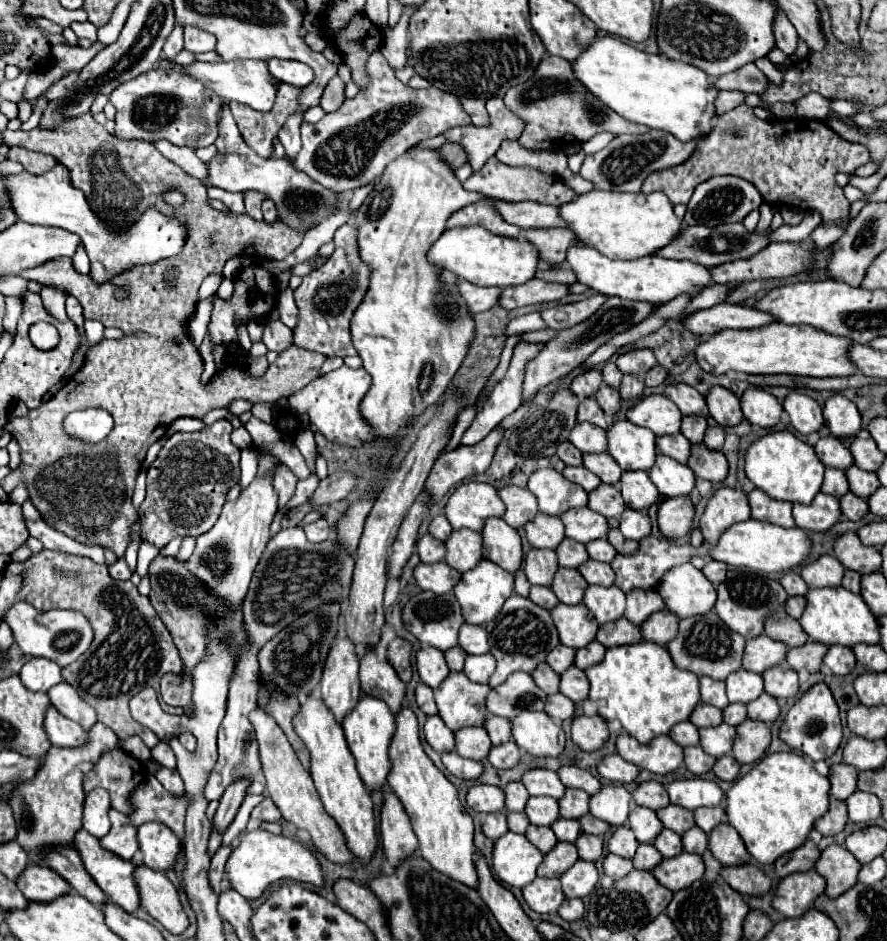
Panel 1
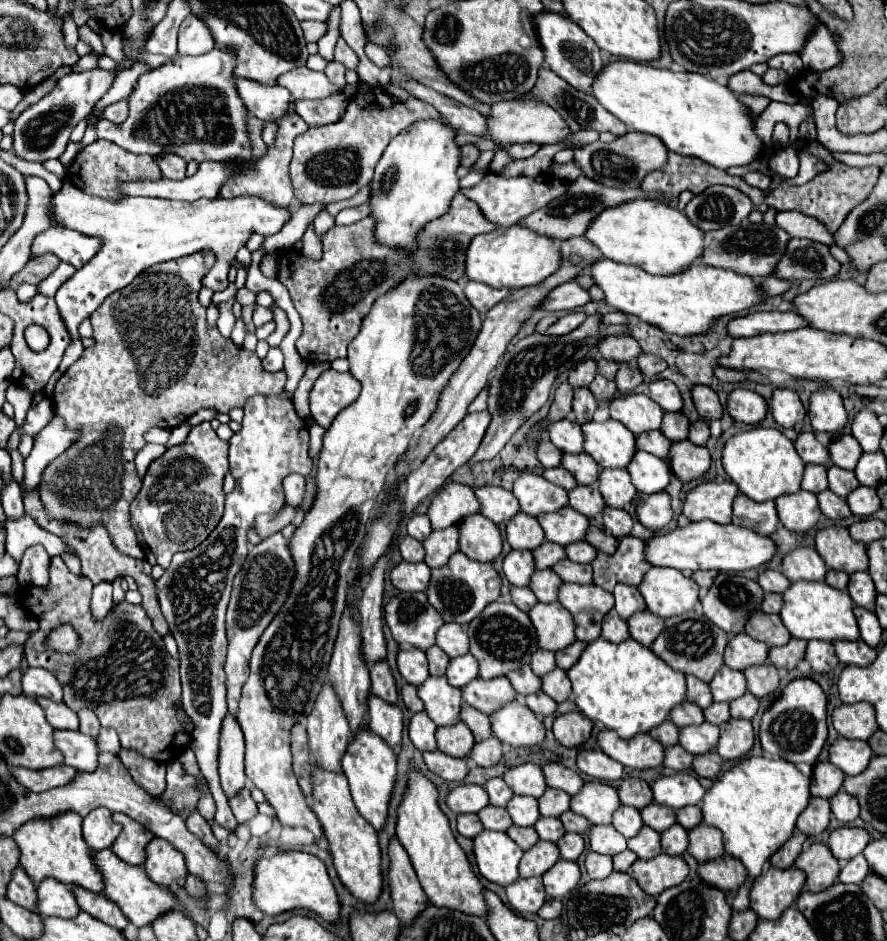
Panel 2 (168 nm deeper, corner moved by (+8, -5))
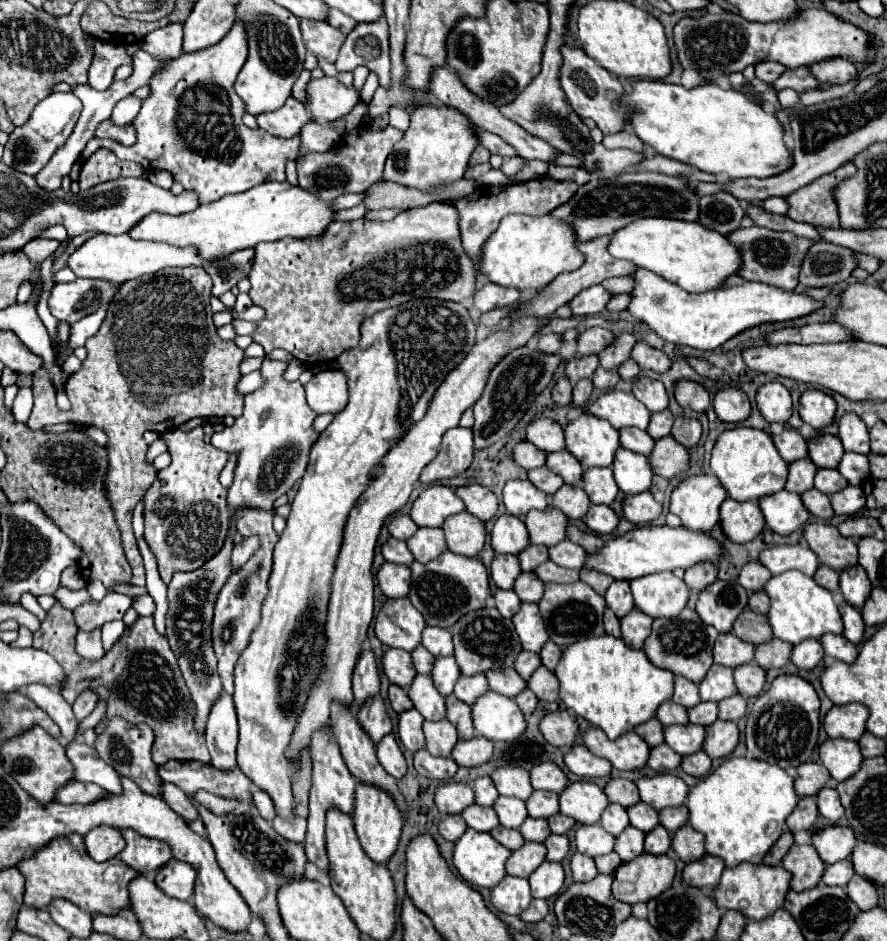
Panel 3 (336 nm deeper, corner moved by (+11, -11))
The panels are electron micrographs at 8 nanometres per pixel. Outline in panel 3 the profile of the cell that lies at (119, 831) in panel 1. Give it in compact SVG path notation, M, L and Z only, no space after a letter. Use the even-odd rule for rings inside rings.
M122 830L122 836L126 840L126 848L120 852L120 860L140 874L156 872L172 858L170 846L166 842L146 838L134 830Z

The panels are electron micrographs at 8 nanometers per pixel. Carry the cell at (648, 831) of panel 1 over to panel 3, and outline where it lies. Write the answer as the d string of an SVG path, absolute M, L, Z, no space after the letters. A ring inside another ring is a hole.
M610 804L610 806L604 810L604 814L602 814L602 818L600 818L600 824L602 824L602 828L604 828L606 832L610 832L610 834L614 834L614 836L620 836L622 830L630 824L630 822L628 822L628 812L626 812L626 808L622 808L620 804Z

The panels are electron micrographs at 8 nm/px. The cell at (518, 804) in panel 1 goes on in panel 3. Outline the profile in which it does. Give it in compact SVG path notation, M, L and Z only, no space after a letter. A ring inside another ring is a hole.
M478 778L474 782L474 794L476 794L476 804L480 806L492 806L492 802L496 802L496 798L500 796L490 778Z

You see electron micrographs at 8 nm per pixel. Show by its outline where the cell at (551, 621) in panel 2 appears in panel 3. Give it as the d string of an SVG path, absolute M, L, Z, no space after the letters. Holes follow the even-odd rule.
M522 604L520 612L514 614L512 622L516 626L516 632L520 636L522 648L528 652L540 652L544 642L548 642L548 630L544 626L544 620L540 618L540 608L536 604Z

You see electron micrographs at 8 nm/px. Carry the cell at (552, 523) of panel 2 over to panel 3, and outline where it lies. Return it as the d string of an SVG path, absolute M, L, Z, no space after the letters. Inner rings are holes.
M548 506L546 510L532 510L526 518L524 524L530 532L530 542L532 544L542 544L542 546L556 546L566 538L566 526L568 518L564 512Z

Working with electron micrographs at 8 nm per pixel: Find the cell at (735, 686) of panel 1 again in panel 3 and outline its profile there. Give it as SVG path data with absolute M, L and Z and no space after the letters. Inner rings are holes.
M714 664L706 678L698 684L700 688L700 698L706 702L720 702L724 698L730 698L732 694L738 694L736 686L734 686L734 670Z

